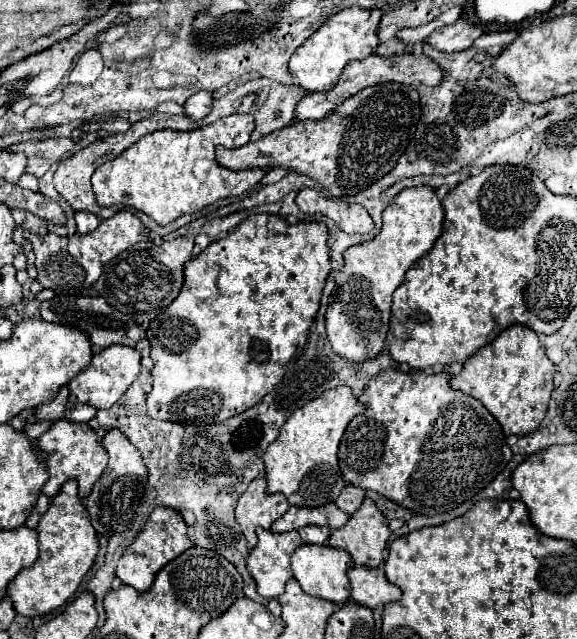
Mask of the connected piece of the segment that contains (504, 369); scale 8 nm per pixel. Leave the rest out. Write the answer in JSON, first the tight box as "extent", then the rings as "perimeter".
{"extent":[451,325,555,435],"perimeter":[[[515,325],[469,357],[461,373],[451,379],[451,387],[479,399],[507,435],[527,435],[539,427],[545,415],[553,391],[553,375],[555,365],[547,359],[537,333]]]}

